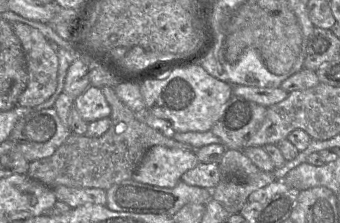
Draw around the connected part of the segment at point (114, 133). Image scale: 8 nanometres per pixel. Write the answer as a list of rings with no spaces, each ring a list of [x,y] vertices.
[[[104,86],[101,90],[111,107],[112,123],[108,131],[96,138],[71,134],[53,155],[29,164],[27,171],[29,177],[52,189],[63,185],[70,188],[107,190],[114,184],[132,179],[146,152],[153,146],[195,151],[196,154],[197,149],[191,145],[168,138],[139,121],[131,109],[119,99],[113,87]]]

